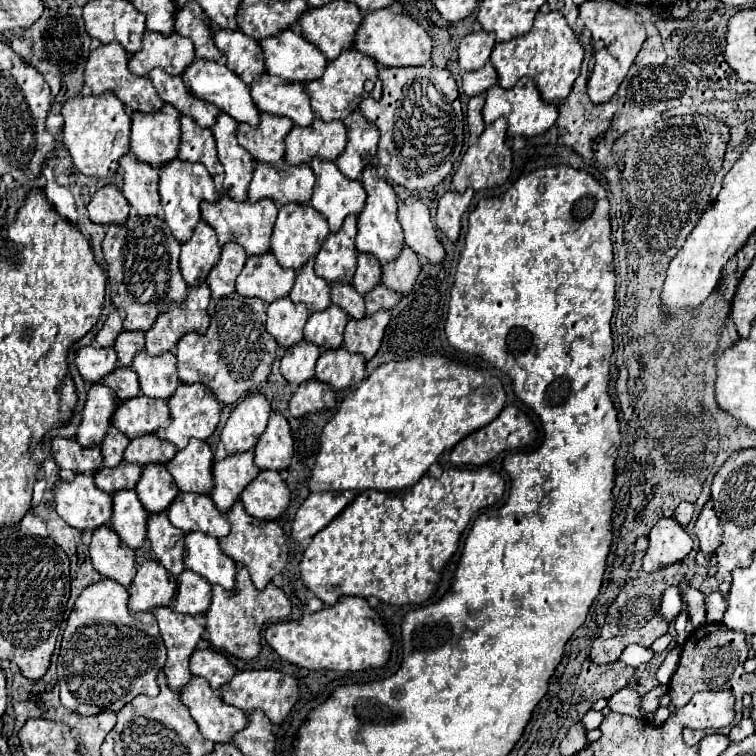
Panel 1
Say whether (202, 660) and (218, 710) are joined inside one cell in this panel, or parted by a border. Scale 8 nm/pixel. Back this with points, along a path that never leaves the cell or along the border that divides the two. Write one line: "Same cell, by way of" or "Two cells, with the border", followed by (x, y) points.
Two cells, with the border (191, 675), (201, 676), (202, 678), (205, 678), (209, 682), (209, 685), (214, 690), (218, 691)

